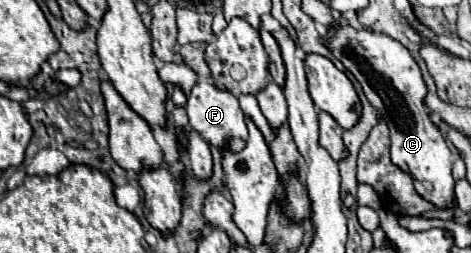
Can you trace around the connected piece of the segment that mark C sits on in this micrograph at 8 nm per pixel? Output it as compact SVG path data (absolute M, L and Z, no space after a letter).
M338 20L338 30L328 30L324 36L326 46L332 54L346 66L348 72L360 82L368 102L380 112L390 128L390 158L392 162L408 172L414 178L416 192L434 204L440 210L448 210L454 206L454 178L452 178L452 152L448 148L446 138L432 124L428 112L424 110L426 84L416 60L410 52L396 40L386 34L376 32L358 32L346 22Z

